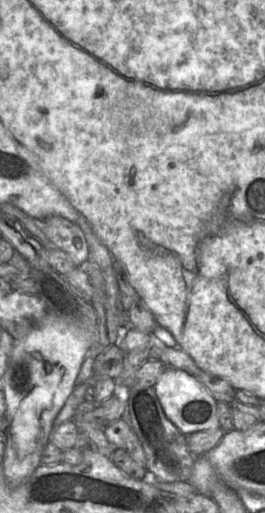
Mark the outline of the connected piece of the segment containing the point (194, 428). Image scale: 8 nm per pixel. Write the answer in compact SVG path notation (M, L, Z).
M165 367L154 386L154 390L166 417L184 435L220 428L217 401L195 376L181 369Z

